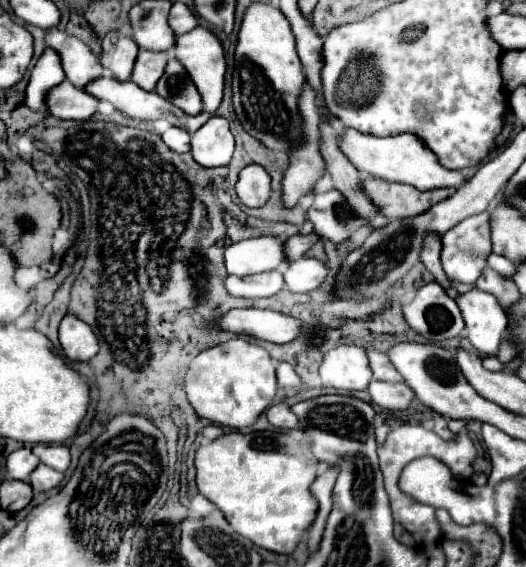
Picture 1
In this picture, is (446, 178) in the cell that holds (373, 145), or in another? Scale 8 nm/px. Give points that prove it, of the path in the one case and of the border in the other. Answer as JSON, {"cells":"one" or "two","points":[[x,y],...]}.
{"cells":"one","points":[[410,151]]}

